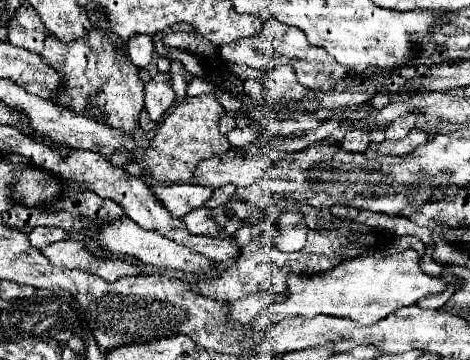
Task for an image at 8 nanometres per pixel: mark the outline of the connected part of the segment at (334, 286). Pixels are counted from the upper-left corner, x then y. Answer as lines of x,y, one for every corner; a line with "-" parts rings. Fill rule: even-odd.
407,249
397,255
383,255
383,253
371,253
367,257
355,257
349,261
343,261
341,265
333,267
331,271
313,275
313,277
301,277
291,275
287,279
289,295
283,301
283,305
269,307
263,315
265,321
253,323
253,329
263,329
275,317
269,315
283,315
283,317
305,317
311,319
315,315
333,315
333,317
347,317
361,325
373,325
393,313
399,307
413,305
423,297
439,295
447,289
445,277
433,277
427,275
421,269
421,255
415,249

